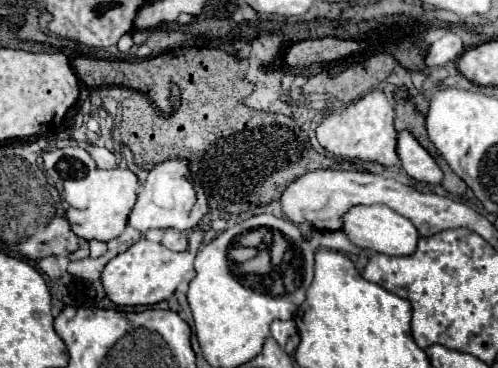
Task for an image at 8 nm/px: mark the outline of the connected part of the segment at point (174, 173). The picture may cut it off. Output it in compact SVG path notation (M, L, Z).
M172 158L172 160L156 164L148 172L148 180L142 192L138 194L138 200L130 212L128 224L142 232L152 230L152 228L174 228L174 230L190 228L188 218L190 218L192 206L196 204L196 190L188 180L188 174L190 174L188 166L190 162L186 158Z

